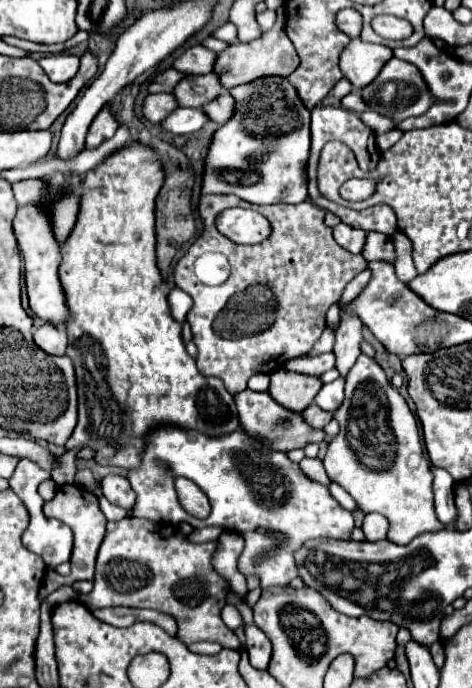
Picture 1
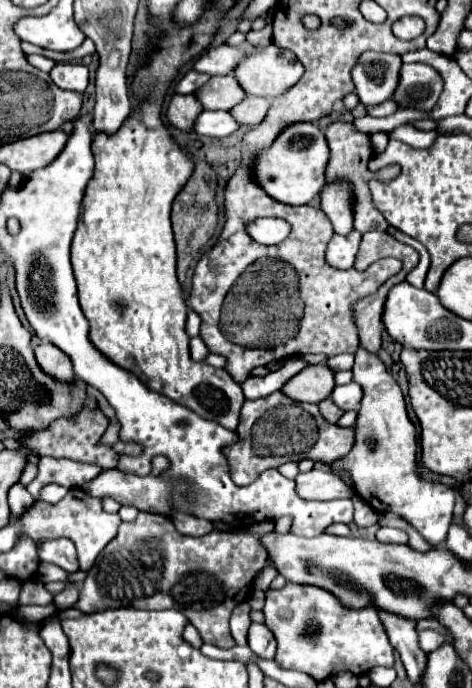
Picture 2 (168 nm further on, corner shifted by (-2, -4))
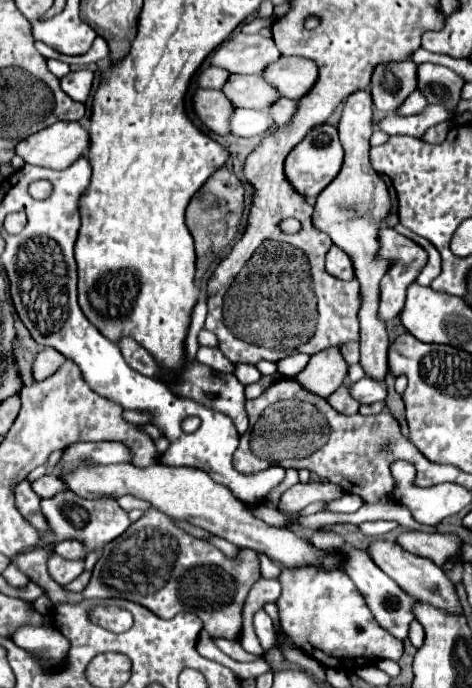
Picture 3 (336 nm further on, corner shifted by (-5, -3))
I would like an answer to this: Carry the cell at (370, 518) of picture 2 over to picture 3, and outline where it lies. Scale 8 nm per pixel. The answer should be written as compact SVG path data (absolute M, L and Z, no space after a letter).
M368 521L368 523L360 523L358 529L368 537L380 537L380 535L392 531L396 525L398 525L396 521Z

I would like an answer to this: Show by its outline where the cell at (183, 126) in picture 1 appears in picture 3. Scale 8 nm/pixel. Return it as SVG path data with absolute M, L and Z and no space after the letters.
M234 109L230 115L230 133L238 137L264 135L272 129L272 121L266 111L252 109Z

